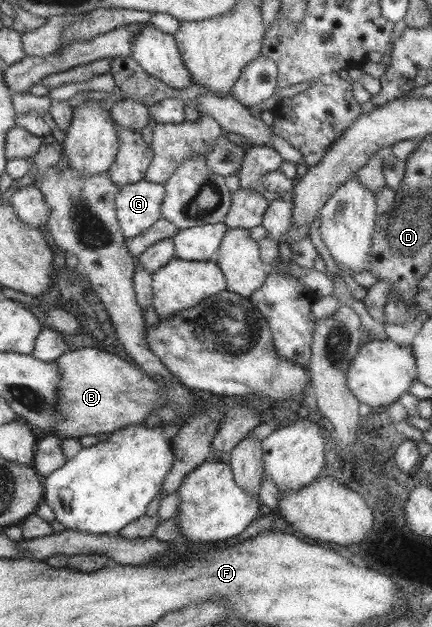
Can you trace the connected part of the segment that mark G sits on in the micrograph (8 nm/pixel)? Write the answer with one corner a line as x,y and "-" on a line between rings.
147,179
121,187
115,196
114,207
125,239
142,234
158,221
164,195
162,184

